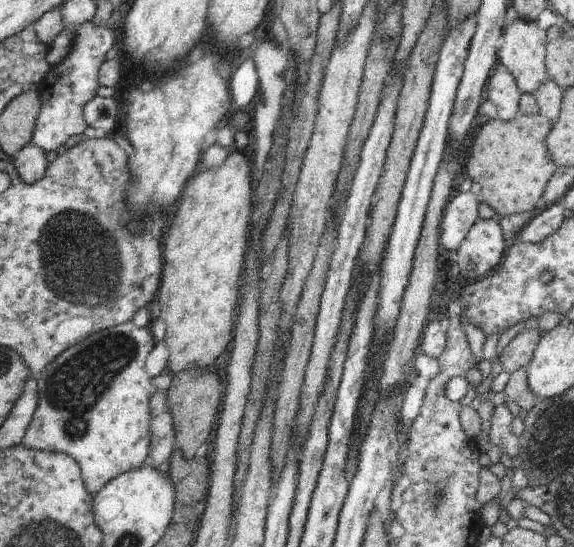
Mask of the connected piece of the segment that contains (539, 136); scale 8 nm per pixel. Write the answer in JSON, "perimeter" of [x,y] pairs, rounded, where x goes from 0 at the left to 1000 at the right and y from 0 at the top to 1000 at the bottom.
{"perimeter":[[[904,208],[890,221],[854,216],[836,234],[812,314],[824,333],[836,336],[841,367],[862,384],[868,399],[902,389],[916,393],[943,369],[951,338],[972,307],[948,260],[960,232],[949,212]]]}

